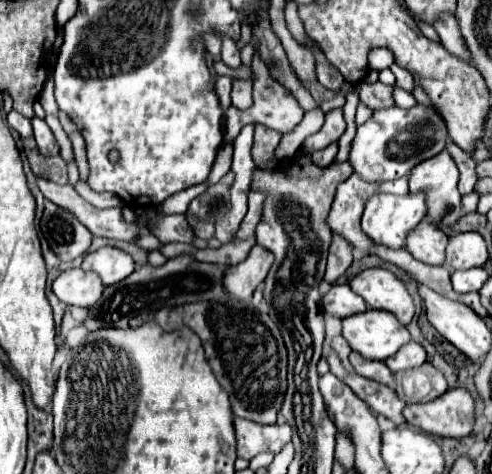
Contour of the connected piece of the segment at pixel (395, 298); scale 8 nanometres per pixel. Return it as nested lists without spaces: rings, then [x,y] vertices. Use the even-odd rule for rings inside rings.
[[[367,268],[351,282],[351,290],[359,294],[371,308],[389,310],[397,320],[407,326],[415,314],[413,298],[403,282],[385,268]]]

